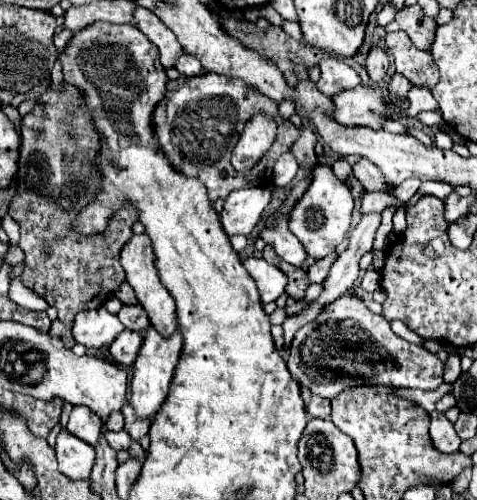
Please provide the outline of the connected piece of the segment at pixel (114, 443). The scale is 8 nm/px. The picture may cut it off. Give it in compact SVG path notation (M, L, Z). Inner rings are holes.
M106 431L104 437L106 437L106 441L110 443L110 447L116 449L116 451L120 451L120 449L128 449L128 445L130 445L130 435L128 435L126 431L118 431L118 433L114 433L114 431Z

